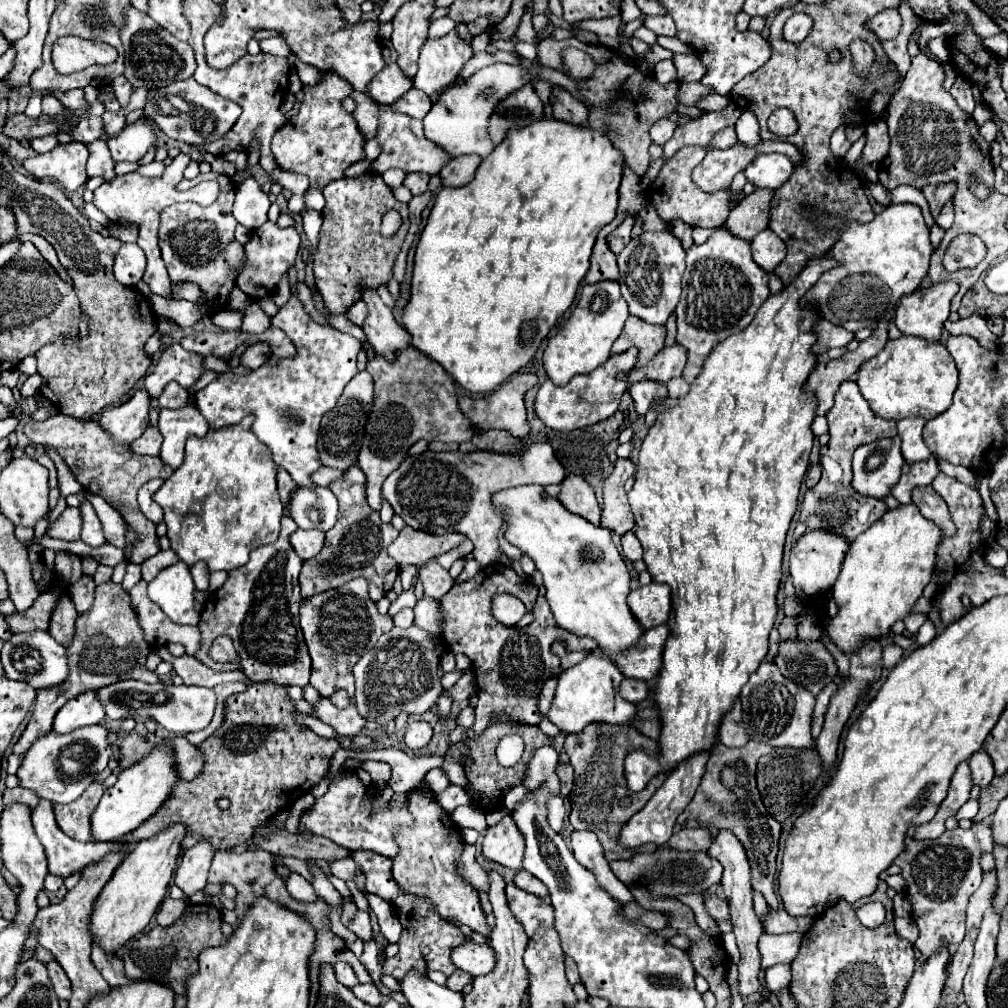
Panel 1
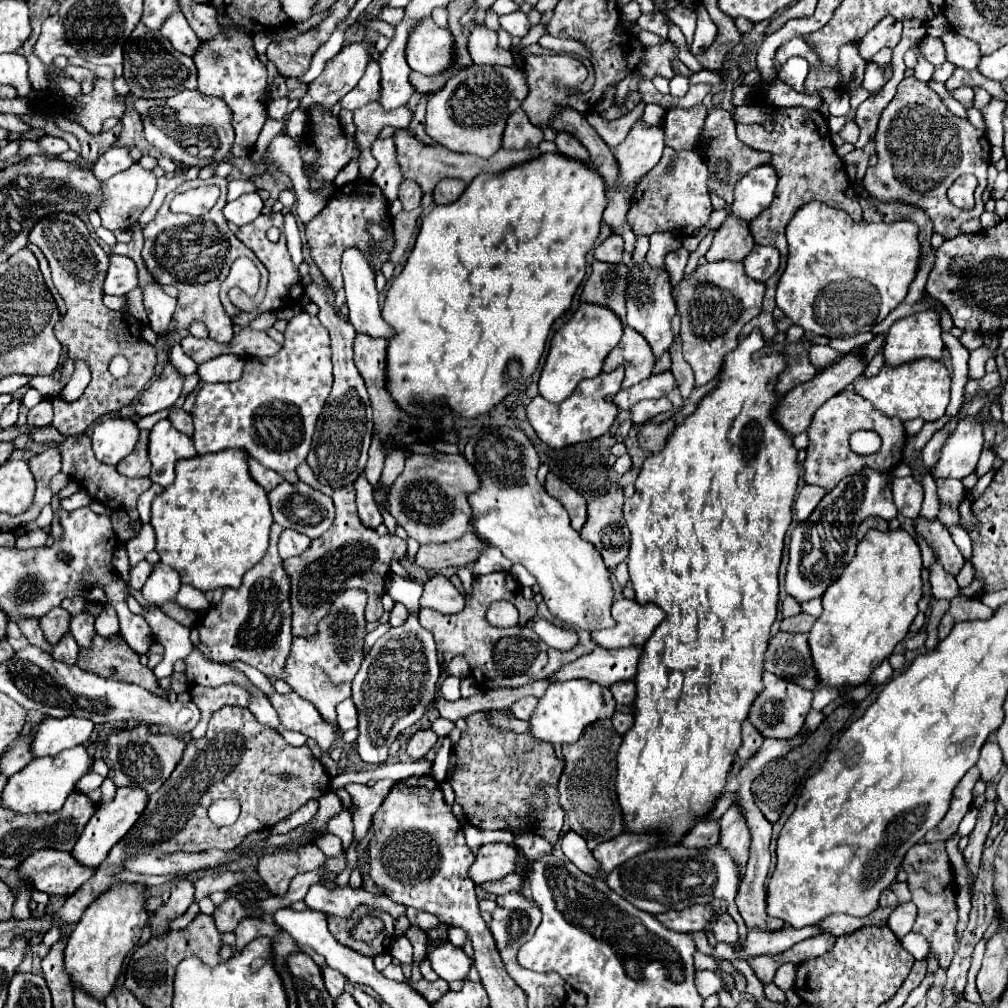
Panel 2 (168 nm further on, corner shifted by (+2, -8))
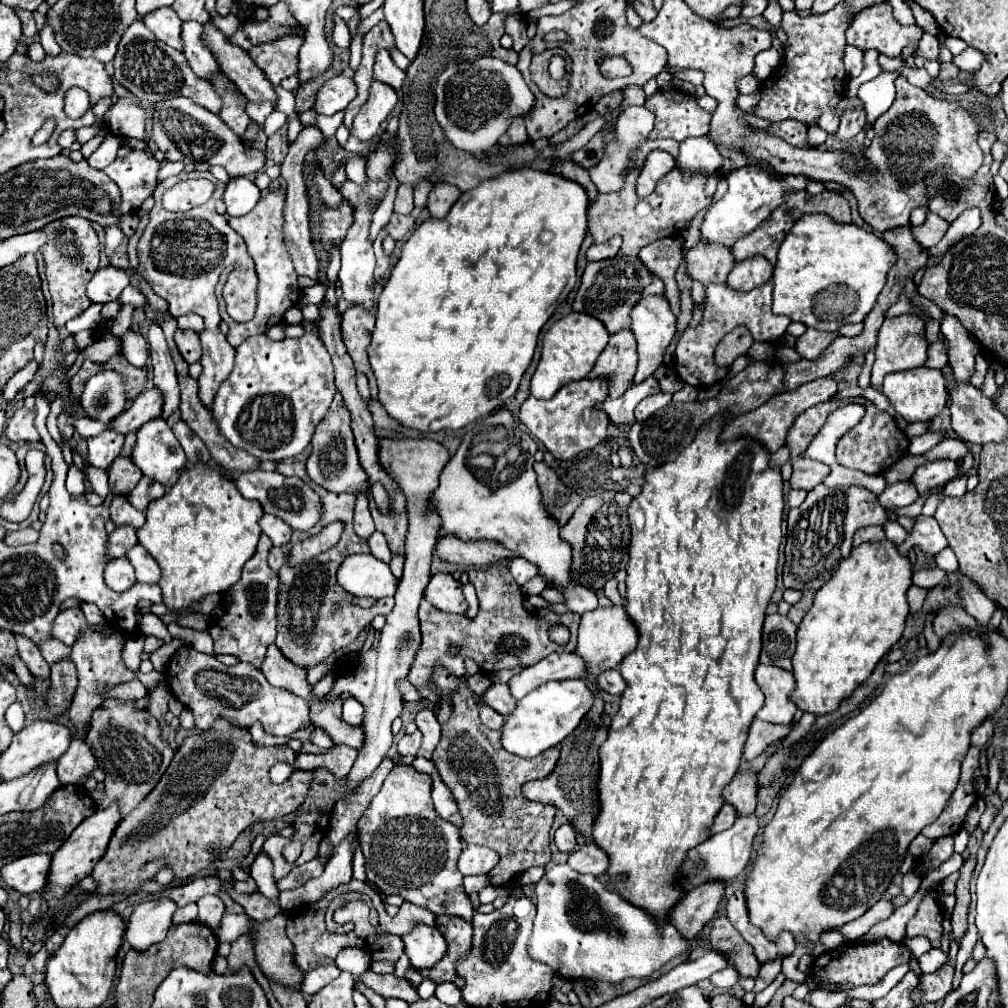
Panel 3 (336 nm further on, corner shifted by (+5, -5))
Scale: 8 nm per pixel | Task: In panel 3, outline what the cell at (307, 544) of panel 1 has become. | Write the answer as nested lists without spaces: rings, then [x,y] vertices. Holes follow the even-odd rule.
[[[263,513],[263,517],[259,519],[259,525],[261,525],[263,533],[273,541],[273,545],[289,543],[291,527],[285,521],[281,521],[279,517],[273,517],[271,513]]]

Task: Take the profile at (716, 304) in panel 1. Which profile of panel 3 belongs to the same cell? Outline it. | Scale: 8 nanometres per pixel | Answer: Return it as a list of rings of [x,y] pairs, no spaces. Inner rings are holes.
[[[727,283],[723,285],[709,285],[707,287],[707,303],[703,309],[703,319],[695,329],[687,329],[675,349],[675,359],[677,359],[677,375],[681,381],[693,385],[693,387],[709,387],[717,381],[721,381],[729,367],[717,367],[715,365],[715,347],[717,343],[735,327],[747,327],[751,331],[753,341],[777,341],[785,335],[787,325],[791,323],[789,317],[779,317],[771,311],[771,291],[773,285],[765,283],[749,293],[735,293],[733,289],[727,289]]]

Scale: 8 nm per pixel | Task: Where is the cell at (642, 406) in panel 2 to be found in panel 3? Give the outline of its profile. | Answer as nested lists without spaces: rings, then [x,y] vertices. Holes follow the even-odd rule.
[[[657,393],[657,395],[651,395],[651,397],[643,399],[643,401],[637,405],[637,409],[635,409],[635,421],[647,419],[651,413],[659,411],[659,409],[665,407],[669,401],[671,401],[671,393]]]

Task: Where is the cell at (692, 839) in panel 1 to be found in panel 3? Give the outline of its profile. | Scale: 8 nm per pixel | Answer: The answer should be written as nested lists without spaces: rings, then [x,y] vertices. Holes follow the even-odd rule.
[[[725,803],[725,805],[721,807],[721,811],[719,811],[719,815],[715,817],[713,827],[711,827],[713,833],[719,833],[719,831],[723,831],[723,829],[729,829],[729,827],[735,823],[735,819],[737,819],[735,807],[729,805],[729,803]]]

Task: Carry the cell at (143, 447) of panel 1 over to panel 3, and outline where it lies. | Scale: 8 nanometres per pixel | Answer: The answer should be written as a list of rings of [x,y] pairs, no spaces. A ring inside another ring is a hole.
[[[117,457],[107,473],[109,473],[111,493],[115,495],[129,495],[131,489],[135,489],[135,485],[143,477],[143,473],[135,469],[135,465],[131,465],[129,457]]]

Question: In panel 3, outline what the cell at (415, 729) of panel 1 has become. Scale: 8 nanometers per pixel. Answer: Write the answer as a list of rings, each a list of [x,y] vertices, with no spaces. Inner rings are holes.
[[[415,731],[415,733],[411,733],[411,735],[403,735],[403,737],[399,739],[399,743],[397,743],[397,749],[399,749],[399,755],[401,755],[401,757],[407,757],[407,755],[415,757],[419,745],[421,745],[421,733]]]

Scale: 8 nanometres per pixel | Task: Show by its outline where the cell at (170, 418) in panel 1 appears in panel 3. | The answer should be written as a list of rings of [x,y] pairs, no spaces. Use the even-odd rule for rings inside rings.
[[[163,419],[149,421],[137,429],[131,461],[141,469],[143,475],[159,481],[167,489],[179,479],[179,473],[187,465],[183,449],[179,449],[173,431]]]

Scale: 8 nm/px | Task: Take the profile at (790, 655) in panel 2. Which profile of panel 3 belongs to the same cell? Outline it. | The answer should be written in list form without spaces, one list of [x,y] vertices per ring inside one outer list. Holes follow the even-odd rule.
[[[773,613],[765,615],[763,623],[763,647],[761,647],[761,663],[779,665],[791,671],[791,657],[795,649],[795,631],[797,625],[791,623],[785,615]]]

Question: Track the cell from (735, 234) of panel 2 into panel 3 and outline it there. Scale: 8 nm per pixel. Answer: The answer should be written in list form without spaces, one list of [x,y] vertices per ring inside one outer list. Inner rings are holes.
[[[697,245],[685,253],[687,275],[693,281],[701,281],[705,287],[709,283],[725,283],[735,261],[729,249],[719,249],[719,245]]]

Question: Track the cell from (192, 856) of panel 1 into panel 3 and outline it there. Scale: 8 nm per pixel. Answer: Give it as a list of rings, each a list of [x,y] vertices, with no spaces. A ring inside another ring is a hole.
[[[159,899],[159,901],[145,901],[137,905],[131,913],[131,927],[127,921],[125,929],[125,941],[135,951],[145,951],[151,945],[165,939],[169,927],[171,927],[171,915],[175,913],[177,905],[171,899]]]

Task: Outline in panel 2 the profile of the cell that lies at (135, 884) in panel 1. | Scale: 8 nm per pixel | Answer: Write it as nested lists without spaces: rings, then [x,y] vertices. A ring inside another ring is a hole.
[[[118,882],[110,890],[100,894],[84,910],[80,922],[74,924],[74,930],[64,950],[64,964],[72,984],[78,984],[96,998],[106,998],[106,994],[116,984],[126,954],[138,944],[146,924],[148,924],[146,884]]]

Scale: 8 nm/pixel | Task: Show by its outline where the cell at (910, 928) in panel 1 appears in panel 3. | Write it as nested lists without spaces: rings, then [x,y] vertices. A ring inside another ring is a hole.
[[[917,936],[912,939],[905,939],[905,945],[911,951],[911,955],[915,959],[919,959],[923,953],[927,953],[931,949],[930,941],[924,936]]]

